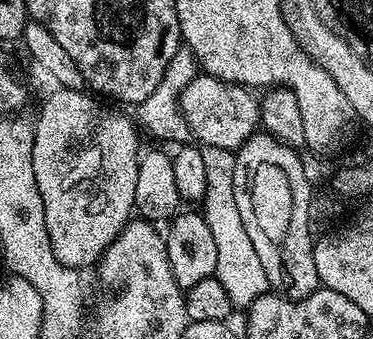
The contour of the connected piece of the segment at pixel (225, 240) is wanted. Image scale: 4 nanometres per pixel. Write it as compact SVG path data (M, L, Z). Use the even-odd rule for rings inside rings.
M215 160L206 162L208 183L220 196L209 194L202 201L202 215L206 226L210 226L210 234L214 234L214 243L218 249L218 266L215 278L222 282L226 294L230 297L233 309L247 310L263 292L269 291L266 282L266 270L262 270L262 261L254 251L254 242L250 242L250 234L246 234L246 226L242 226L242 218L238 214L238 206L229 194L232 186L232 160Z

